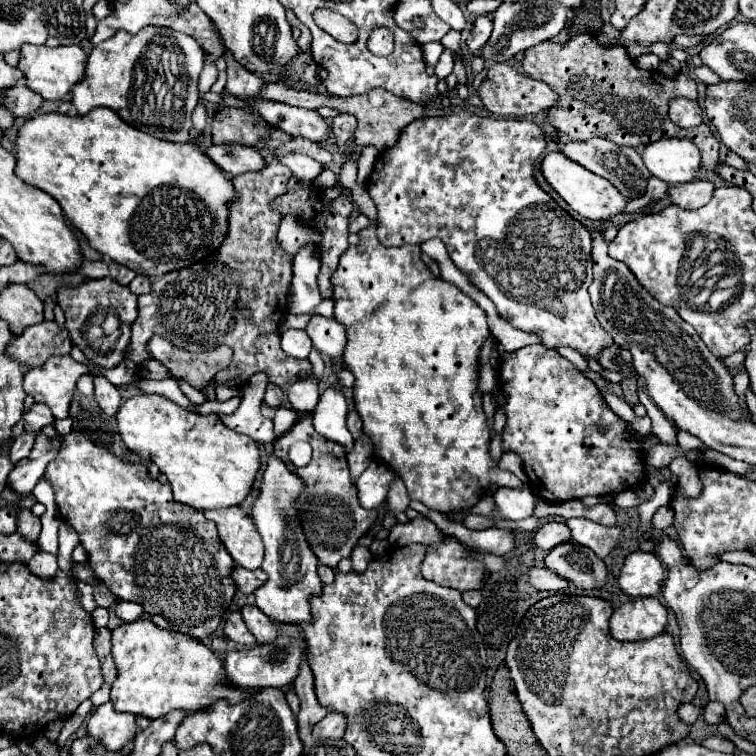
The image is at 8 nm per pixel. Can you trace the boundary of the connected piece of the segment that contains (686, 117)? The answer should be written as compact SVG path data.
M673 99L669 103L669 119L679 127L697 127L703 121L697 101L691 99Z

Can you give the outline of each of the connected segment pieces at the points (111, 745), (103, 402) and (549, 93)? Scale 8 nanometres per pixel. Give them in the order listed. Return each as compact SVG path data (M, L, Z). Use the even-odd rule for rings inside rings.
M111 703L97 707L87 723L89 737L97 739L107 751L121 751L137 735L135 715L117 713Z
M95 377L95 399L99 403L99 407L107 413L107 415L115 415L119 405L121 405L121 395L119 389L107 381L105 377Z
M493 63L489 67L487 79L479 87L479 99L491 113L497 113L503 117L525 117L525 115L535 115L539 111L547 111L549 107L553 107L557 101L557 95L543 81L531 79L507 63Z

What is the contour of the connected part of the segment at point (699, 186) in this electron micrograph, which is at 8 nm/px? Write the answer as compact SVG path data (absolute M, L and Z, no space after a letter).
M695 179L685 185L675 185L669 189L671 203L683 209L699 209L711 201L715 185L707 179Z

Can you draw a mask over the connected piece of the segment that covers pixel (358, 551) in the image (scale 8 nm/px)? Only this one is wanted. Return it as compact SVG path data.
M357 545L357 547L353 549L351 559L353 559L353 567L351 567L351 569L353 569L353 571L357 571L357 573L361 573L361 571L365 571L365 569L367 569L369 561L373 559L373 555L371 555L371 551L369 551L367 547Z

